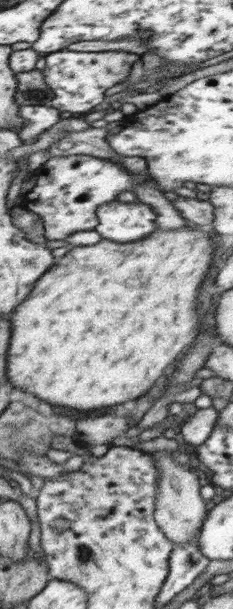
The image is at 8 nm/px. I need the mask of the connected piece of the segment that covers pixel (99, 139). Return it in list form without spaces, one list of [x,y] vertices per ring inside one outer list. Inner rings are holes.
[[[103,127],[68,133],[64,142],[54,142],[47,150],[51,158],[84,154],[122,165],[120,154],[114,152],[110,144],[106,142],[107,131],[107,128]]]

